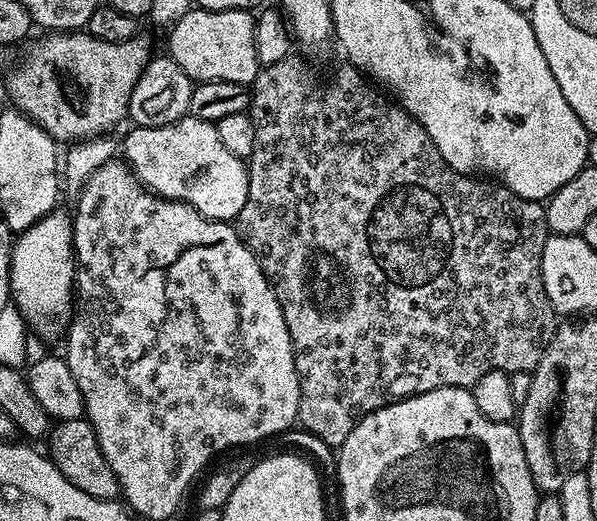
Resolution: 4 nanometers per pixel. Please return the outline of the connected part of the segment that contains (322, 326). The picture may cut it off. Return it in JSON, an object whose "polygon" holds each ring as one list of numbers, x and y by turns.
{"polygon":[[288,57,268,67,260,67,254,83,250,84,251,101,249,104,249,114,253,121,255,136,253,137,253,153,251,154,247,169,249,197,245,197,245,209,241,209,241,213,239,214,237,230,242,235,248,249,259,258,261,269,268,281,271,282,273,293,281,305,281,313,285,317,285,325,289,329,289,337,293,341,297,377,299,378,300,401,299,417,297,420,298,426,301,425,309,434,316,435,325,446,337,449,343,444,345,437,349,437,349,433,353,433,355,424,363,416,373,413,385,405,394,403,397,399,407,399,410,395,420,395,429,389,437,389,438,387,465,387,470,389,474,387,477,381,481,381,481,377,485,377,485,373,489,373,490,371,505,371,508,373,513,371,534,372,535,366,539,364,541,357,545,353,545,349,551,343,551,338,555,336,557,326,557,312,553,309,553,305,545,293,545,285,541,277,541,253,545,249,545,241,549,234,544,204,537,199,517,197,517,193,513,193,509,188,503,186,502,182,488,181,483,177,472,177,457,173,441,157,441,153,437,153,437,145,433,145,429,133,425,133,425,129,421,124,411,114,403,110,398,102,392,101,386,94,376,90,370,82,365,81,364,76,355,67,342,65,343,67,337,68,332,73,331,83,325,84,324,87,318,87,315,84,314,77,307,72,306,65,301,60,295,58]]}

